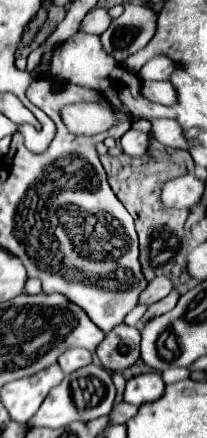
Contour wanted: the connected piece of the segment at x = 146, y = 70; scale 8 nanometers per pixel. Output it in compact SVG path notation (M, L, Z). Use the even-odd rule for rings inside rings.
M161 53L161 55L157 55L157 57L153 57L141 71L139 71L139 77L141 79L149 79L149 81L157 81L157 79L169 79L169 75L173 73L173 69L175 69L175 63L165 55L165 53Z

